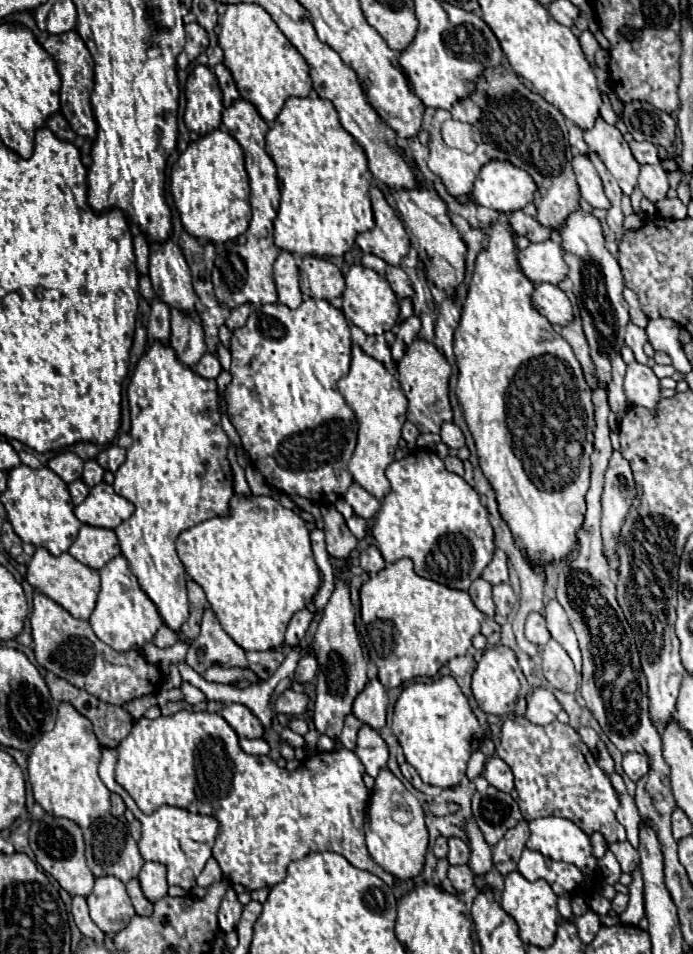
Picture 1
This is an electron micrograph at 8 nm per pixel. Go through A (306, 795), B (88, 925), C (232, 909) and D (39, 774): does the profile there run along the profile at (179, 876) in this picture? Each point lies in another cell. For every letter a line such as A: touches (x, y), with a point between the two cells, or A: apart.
A: touches (164, 804)
B: apart
C: apart
D: touches (100, 776)

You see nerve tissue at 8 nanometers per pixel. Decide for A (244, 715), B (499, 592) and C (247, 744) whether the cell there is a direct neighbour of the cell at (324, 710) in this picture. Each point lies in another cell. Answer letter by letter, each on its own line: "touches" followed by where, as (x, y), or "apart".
A: apart
B: apart
C: apart

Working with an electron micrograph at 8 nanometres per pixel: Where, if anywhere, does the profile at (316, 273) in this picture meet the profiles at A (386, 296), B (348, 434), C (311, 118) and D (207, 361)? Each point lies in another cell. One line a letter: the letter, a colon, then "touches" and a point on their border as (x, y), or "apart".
A: touches (345, 285)
B: touches (317, 298)
C: touches (315, 255)
D: apart

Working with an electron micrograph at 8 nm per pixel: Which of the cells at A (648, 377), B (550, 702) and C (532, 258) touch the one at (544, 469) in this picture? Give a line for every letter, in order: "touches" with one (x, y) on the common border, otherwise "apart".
A: apart
B: apart
C: touches (520, 264)

